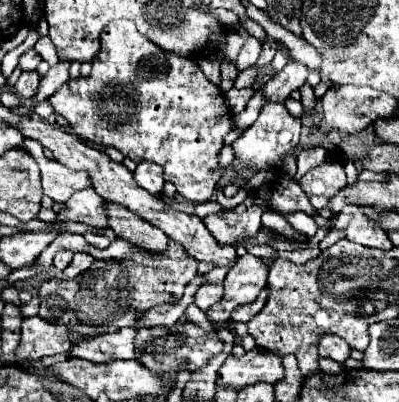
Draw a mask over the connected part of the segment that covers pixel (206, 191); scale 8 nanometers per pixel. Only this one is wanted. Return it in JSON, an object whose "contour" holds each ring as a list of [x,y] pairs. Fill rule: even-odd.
{"contour":[[[118,19],[106,25],[100,35],[100,43],[102,51],[92,63],[90,77],[68,81],[60,93],[50,97],[54,111],[68,121],[72,133],[78,135],[84,143],[98,147],[112,145],[120,149],[124,157],[136,163],[158,163],[164,169],[164,181],[174,183],[184,199],[192,203],[210,201],[216,191],[216,183],[224,173],[224,167],[218,165],[222,139],[232,129],[232,113],[226,107],[218,85],[212,85],[204,77],[196,59],[184,59],[160,49],[144,35],[140,35],[136,25],[128,19]]]}

